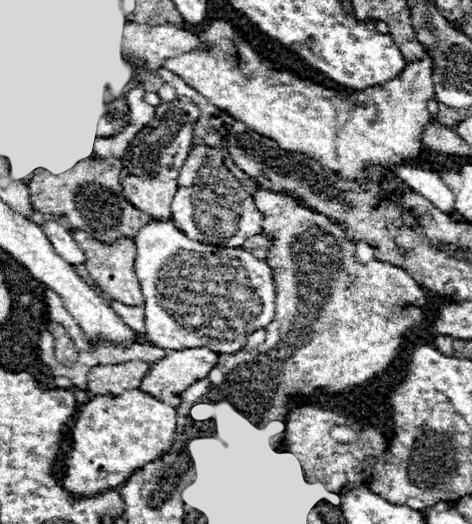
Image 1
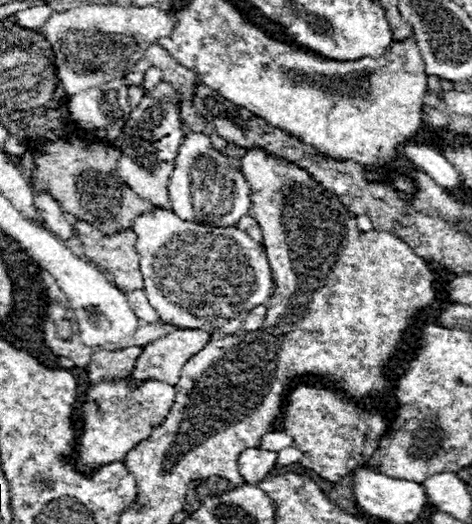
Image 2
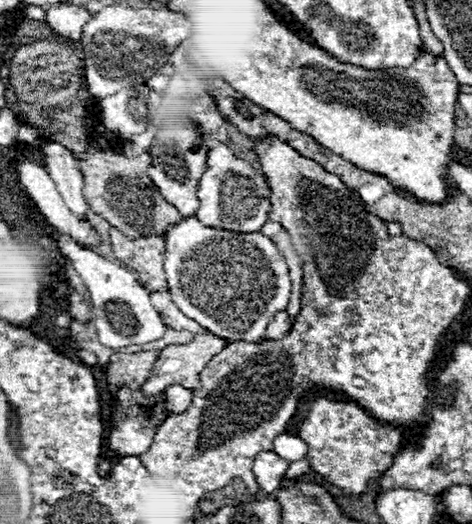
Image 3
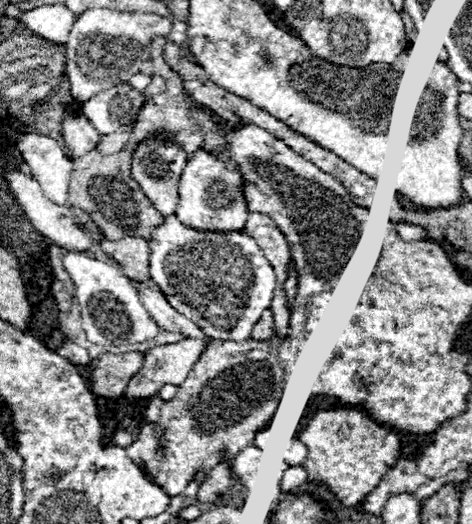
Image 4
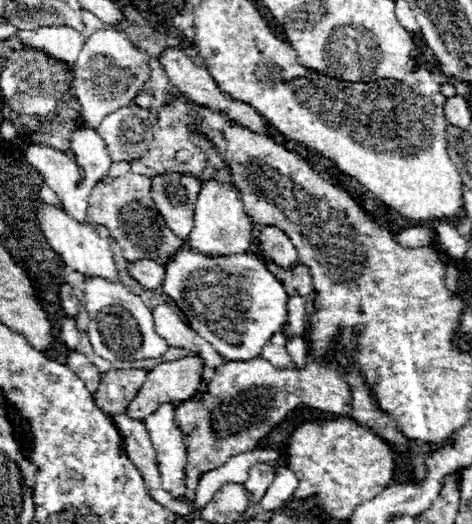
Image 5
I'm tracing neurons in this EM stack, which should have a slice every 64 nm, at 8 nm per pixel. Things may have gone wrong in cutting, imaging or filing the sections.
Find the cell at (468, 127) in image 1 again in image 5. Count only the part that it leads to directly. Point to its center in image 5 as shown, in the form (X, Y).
(456, 114)

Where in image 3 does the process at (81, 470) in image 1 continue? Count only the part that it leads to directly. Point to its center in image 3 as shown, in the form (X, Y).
(135, 418)

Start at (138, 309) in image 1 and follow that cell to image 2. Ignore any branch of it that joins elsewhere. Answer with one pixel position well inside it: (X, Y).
(138, 299)

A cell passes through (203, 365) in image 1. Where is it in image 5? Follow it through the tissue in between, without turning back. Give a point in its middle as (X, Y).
(173, 380)

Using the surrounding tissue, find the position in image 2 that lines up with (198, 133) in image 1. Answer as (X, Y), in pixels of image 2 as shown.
(191, 111)

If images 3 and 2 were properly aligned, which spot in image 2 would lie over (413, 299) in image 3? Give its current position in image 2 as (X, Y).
(390, 290)

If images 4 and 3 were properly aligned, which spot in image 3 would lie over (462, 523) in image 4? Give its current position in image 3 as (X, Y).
(463, 523)

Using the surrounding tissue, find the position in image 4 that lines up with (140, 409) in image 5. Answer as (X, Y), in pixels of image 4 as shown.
(133, 395)

